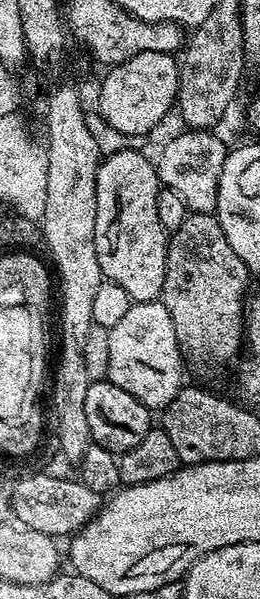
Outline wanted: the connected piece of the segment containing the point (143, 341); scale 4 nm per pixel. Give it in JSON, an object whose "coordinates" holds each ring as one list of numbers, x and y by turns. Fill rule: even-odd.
{"coordinates":[[161,300,157,302,135,302,128,308,128,313,110,330,108,340,108,381,116,384,116,388,124,388,124,392,132,392,140,404,150,407,151,411,161,411,178,394,184,385,182,379,183,347,176,340,176,328,172,324,172,316,168,308,164,308]]}

